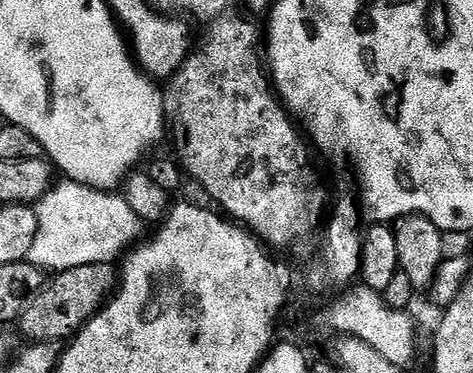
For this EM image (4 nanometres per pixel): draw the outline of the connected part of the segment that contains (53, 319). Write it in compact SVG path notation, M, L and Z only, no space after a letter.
M107 262L98 264L82 264L82 268L70 268L69 270L59 271L56 278L47 283L41 290L38 297L26 308L26 312L18 319L18 327L29 339L29 343L38 342L58 342L63 343L83 330L85 324L93 318L99 310L104 309L104 303L112 297L118 286L118 270L115 265Z

